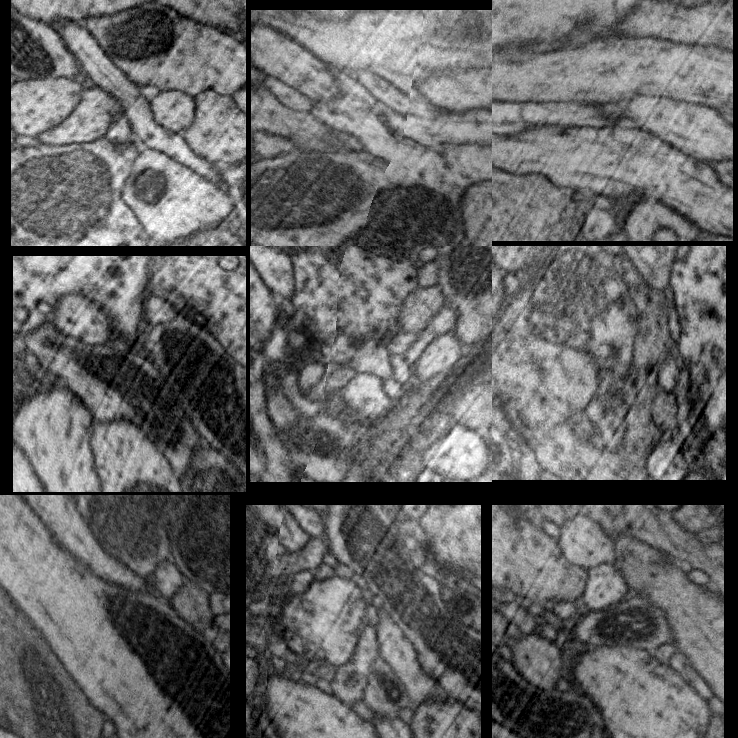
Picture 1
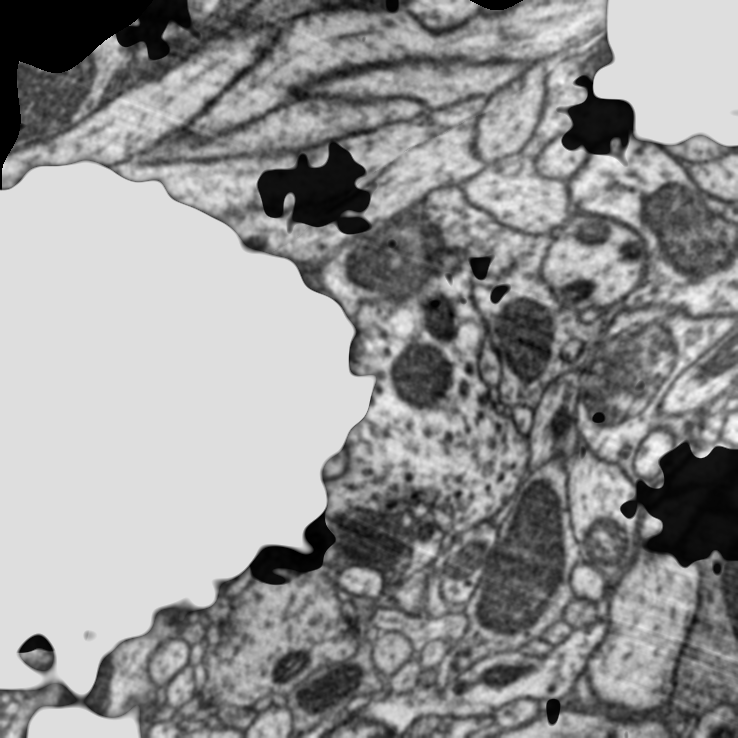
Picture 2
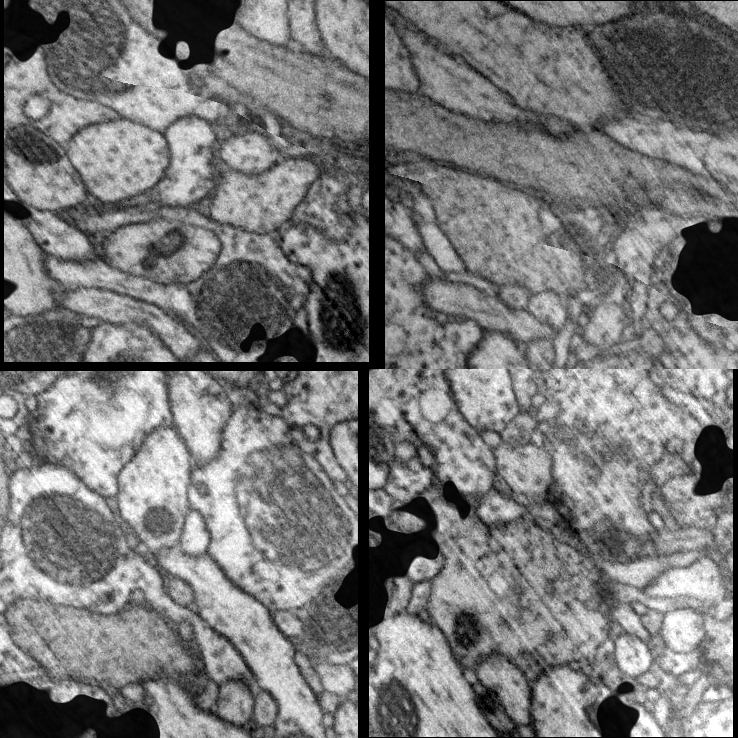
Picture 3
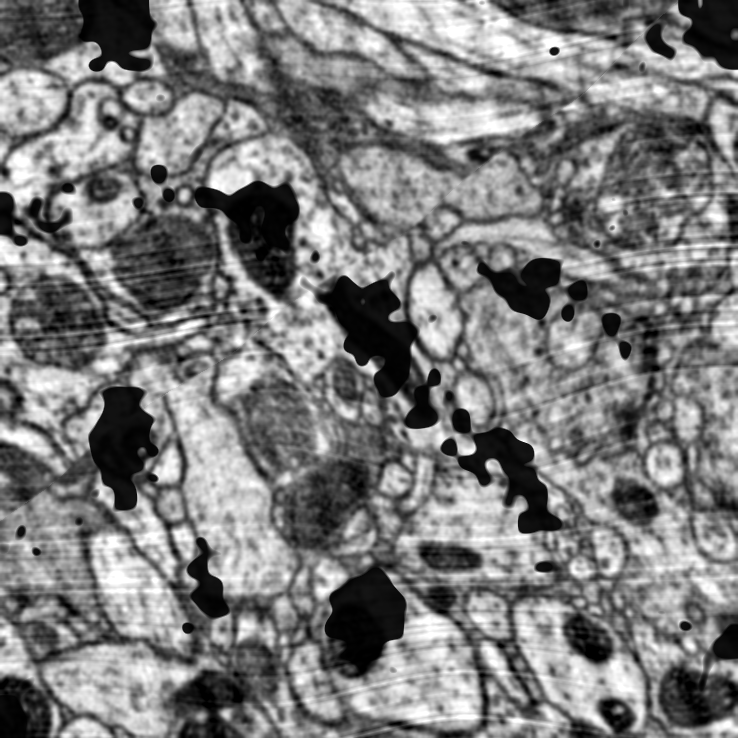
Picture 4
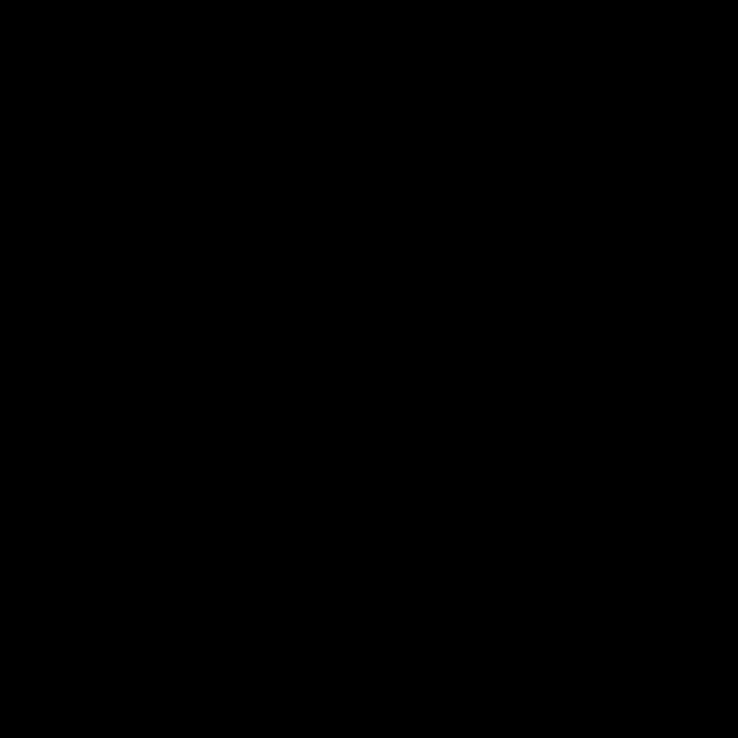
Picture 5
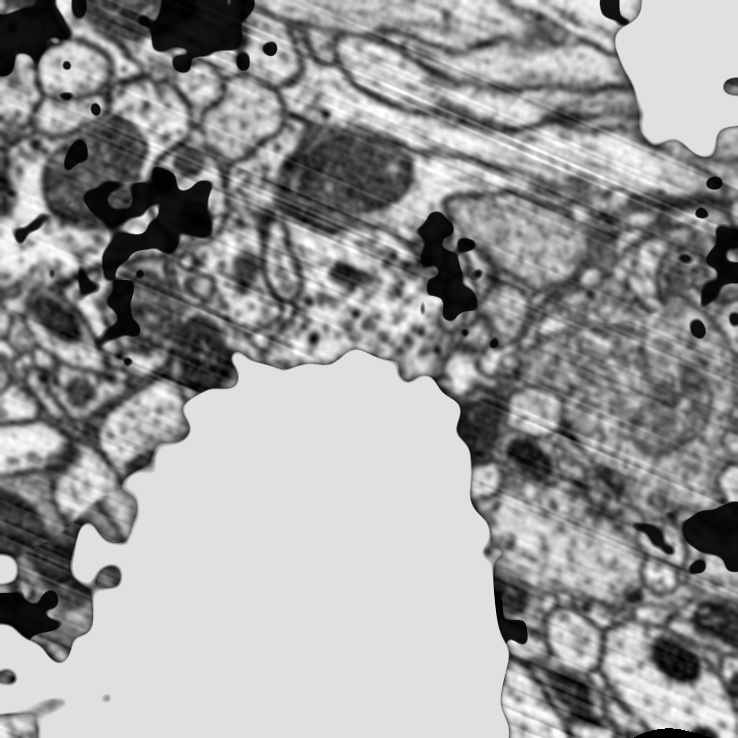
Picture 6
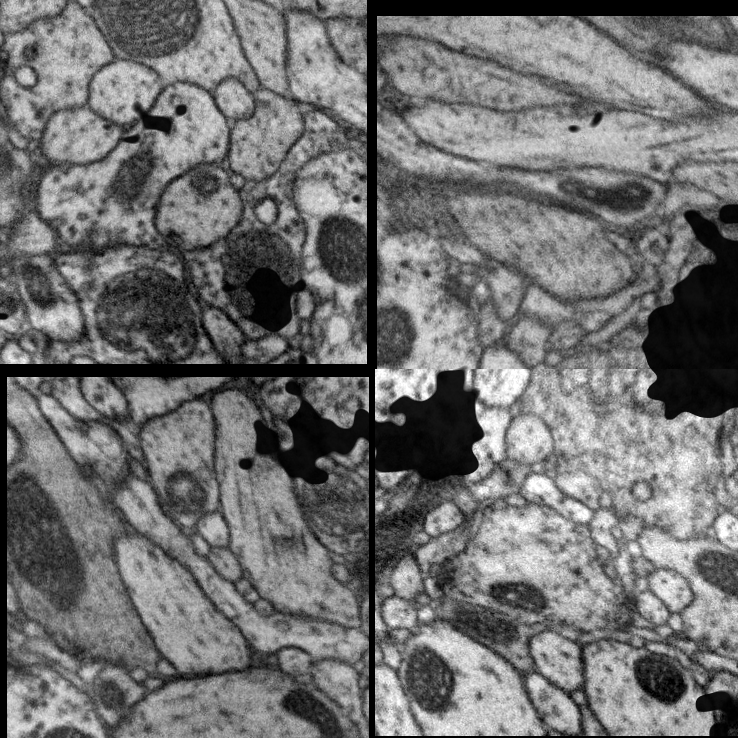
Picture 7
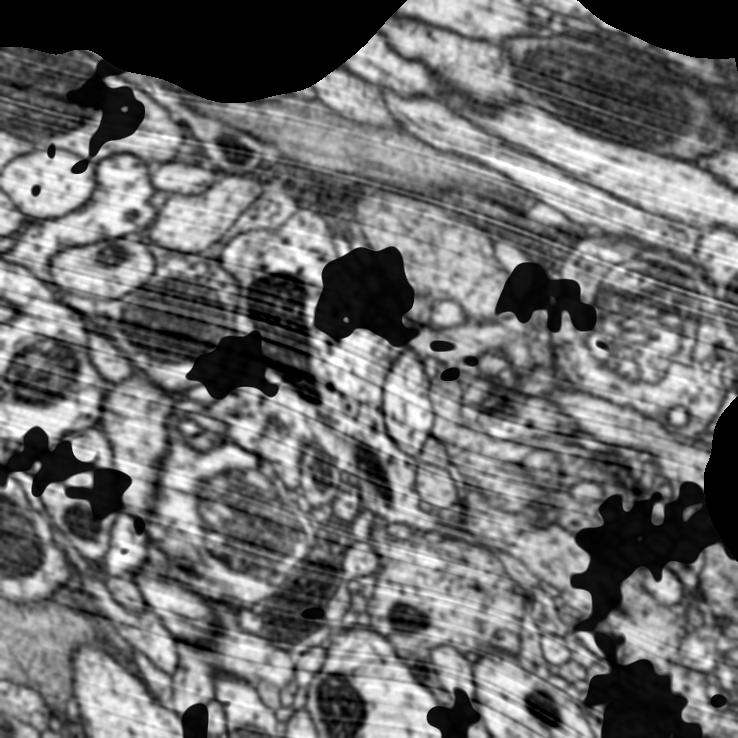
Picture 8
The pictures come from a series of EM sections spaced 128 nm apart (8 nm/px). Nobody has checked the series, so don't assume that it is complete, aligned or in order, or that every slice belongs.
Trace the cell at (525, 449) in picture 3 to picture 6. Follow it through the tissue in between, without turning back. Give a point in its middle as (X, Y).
(536, 411)

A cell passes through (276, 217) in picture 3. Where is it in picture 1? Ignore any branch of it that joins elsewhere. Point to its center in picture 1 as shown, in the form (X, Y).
(224, 136)

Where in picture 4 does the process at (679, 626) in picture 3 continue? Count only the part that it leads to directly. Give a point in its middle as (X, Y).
(610, 550)

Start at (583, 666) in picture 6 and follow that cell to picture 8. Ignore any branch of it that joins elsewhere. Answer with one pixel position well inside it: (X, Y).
(455, 672)

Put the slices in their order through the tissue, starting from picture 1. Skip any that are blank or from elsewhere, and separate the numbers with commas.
1, 6, 2, 7, 4, 8, 3

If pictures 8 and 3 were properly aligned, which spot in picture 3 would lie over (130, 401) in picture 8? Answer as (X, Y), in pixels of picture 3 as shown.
(200, 407)

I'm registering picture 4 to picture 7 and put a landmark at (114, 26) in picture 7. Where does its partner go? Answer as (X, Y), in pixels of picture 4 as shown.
(1, 30)

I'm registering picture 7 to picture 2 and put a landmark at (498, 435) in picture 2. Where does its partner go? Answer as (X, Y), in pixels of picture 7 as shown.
(308, 381)

